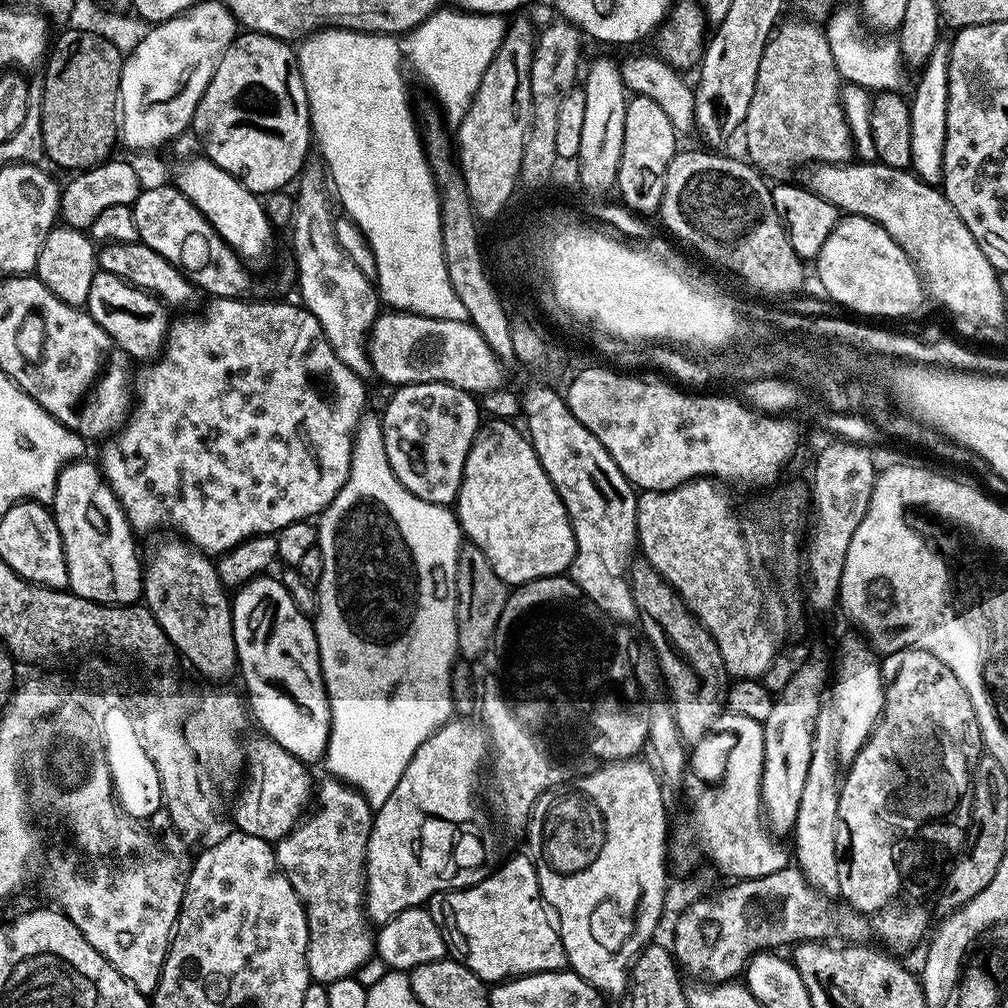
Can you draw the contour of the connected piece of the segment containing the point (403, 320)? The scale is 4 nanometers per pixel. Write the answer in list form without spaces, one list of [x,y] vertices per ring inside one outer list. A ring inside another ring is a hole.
[[[385,311],[377,316],[372,327],[372,335],[368,338],[368,356],[372,359],[375,375],[380,375],[391,386],[438,382],[453,384],[473,394],[485,394],[505,383],[505,365],[496,357],[486,338],[482,338],[482,334],[478,334],[476,327],[467,320],[439,320],[429,316],[416,316],[413,312]]]

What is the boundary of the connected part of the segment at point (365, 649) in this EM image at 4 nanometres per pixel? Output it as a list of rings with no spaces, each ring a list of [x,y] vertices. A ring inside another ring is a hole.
[[[365,414],[360,418],[360,425],[356,428],[356,436],[352,440],[352,461],[350,474],[338,490],[336,497],[324,508],[318,517],[318,547],[322,550],[322,578],[316,593],[316,610],[314,613],[314,627],[318,654],[322,666],[322,678],[328,691],[328,701],[332,711],[332,733],[324,751],[323,767],[329,768],[335,779],[357,788],[368,799],[372,809],[382,806],[394,786],[398,786],[398,778],[402,778],[402,770],[414,758],[414,750],[426,742],[445,722],[453,719],[452,663],[458,660],[456,651],[456,567],[458,554],[462,547],[462,533],[460,521],[451,507],[442,504],[431,504],[406,490],[402,482],[394,474],[390,462],[386,458],[384,445],[384,426],[379,415]]]

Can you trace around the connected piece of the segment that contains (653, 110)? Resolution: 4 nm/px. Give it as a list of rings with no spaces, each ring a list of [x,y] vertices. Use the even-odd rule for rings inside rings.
[[[633,95],[629,99],[626,110],[626,130],[622,138],[622,162],[618,162],[618,174],[616,175],[616,188],[618,193],[620,192],[619,199],[624,207],[645,218],[651,217],[651,212],[652,215],[659,213],[660,203],[664,201],[666,170],[678,151],[676,140],[678,140],[678,133],[674,130],[670,118],[666,118],[666,110],[662,110],[662,106],[654,102],[654,98]]]

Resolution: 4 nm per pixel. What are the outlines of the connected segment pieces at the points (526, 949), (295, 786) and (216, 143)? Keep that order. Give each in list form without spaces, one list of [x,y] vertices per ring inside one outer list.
[[[527,854],[510,857],[509,860],[493,874],[493,876],[491,876],[491,874],[485,875],[482,882],[472,884],[468,888],[456,888],[455,890],[434,894],[428,899],[426,907],[428,913],[434,918],[438,930],[442,934],[447,955],[451,957],[451,959],[456,960],[462,966],[466,966],[480,980],[485,982],[503,982],[517,976],[533,976],[535,972],[558,972],[568,968],[568,959],[566,958],[564,947],[560,941],[560,934],[557,925],[550,919],[549,909],[546,907],[540,894],[536,867],[534,866],[532,857]]]
[[[255,734],[243,745],[246,771],[243,773],[244,785],[240,788],[240,797],[232,804],[232,820],[239,831],[246,834],[254,834],[254,838],[262,838],[269,842],[275,842],[290,834],[290,830],[300,823],[302,817],[309,811],[314,800],[314,779],[308,773],[309,765],[299,760],[294,754],[290,754],[278,742],[274,742],[268,736]]]
[[[245,31],[243,34],[237,35],[232,45],[222,54],[222,58],[218,62],[218,66],[214,70],[214,74],[210,78],[210,82],[206,86],[202,98],[198,102],[196,113],[192,115],[190,128],[193,133],[196,131],[196,136],[200,139],[201,146],[204,147],[203,155],[207,159],[213,160],[222,170],[226,170],[226,174],[238,178],[242,182],[242,186],[246,186],[246,190],[257,194],[271,194],[287,189],[289,187],[287,184],[290,183],[289,185],[291,185],[299,177],[300,169],[304,167],[306,161],[309,159],[308,144],[310,148],[314,140],[312,134],[312,116],[308,112],[308,95],[300,77],[298,56],[292,47],[291,43],[278,40],[275,36],[267,36],[261,32]]]

